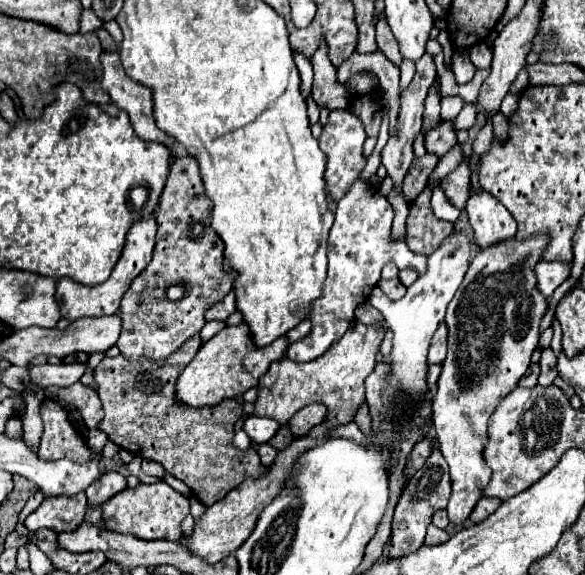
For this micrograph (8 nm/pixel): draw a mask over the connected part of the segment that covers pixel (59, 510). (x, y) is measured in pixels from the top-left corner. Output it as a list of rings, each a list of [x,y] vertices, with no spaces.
[[[78,492],[74,496],[54,496],[54,498],[44,498],[44,502],[26,518],[26,528],[28,530],[38,530],[38,528],[50,528],[54,532],[66,532],[66,530],[76,530],[86,512],[86,494]]]

